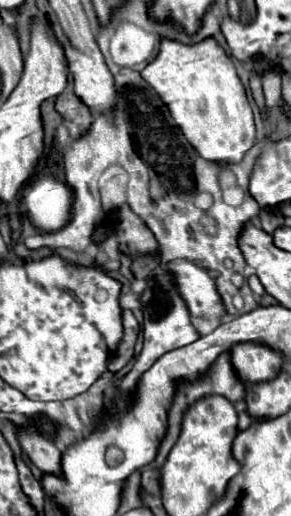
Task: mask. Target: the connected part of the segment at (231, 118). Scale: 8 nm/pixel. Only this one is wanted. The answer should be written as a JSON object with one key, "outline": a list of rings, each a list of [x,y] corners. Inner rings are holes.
{"outline":[[[163,40],[159,56],[141,70],[143,80],[163,98],[171,118],[201,158],[227,166],[241,162],[255,144],[255,120],[231,58],[215,40],[185,46]]]}

